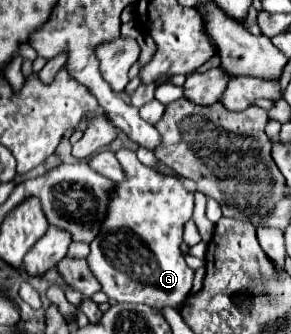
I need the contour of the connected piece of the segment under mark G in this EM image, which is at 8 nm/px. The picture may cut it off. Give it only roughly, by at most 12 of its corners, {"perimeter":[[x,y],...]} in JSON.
{"perimeter":[[119,150],[87,262],[109,300],[177,310],[193,192]]}

